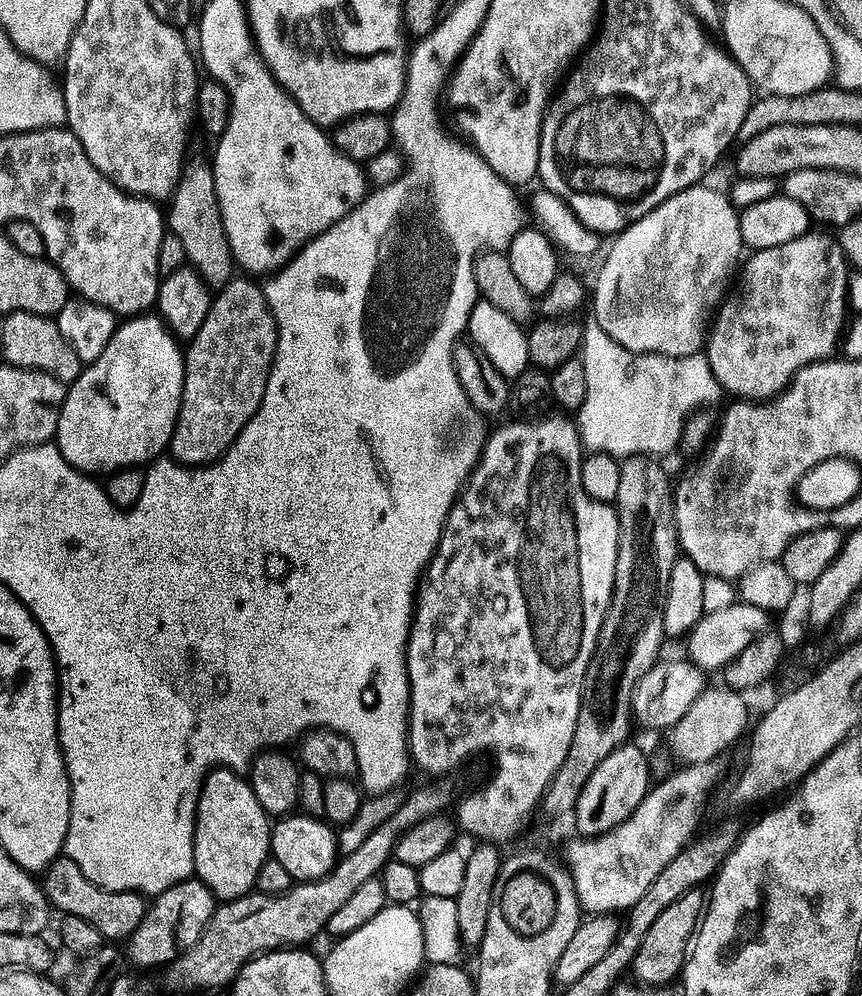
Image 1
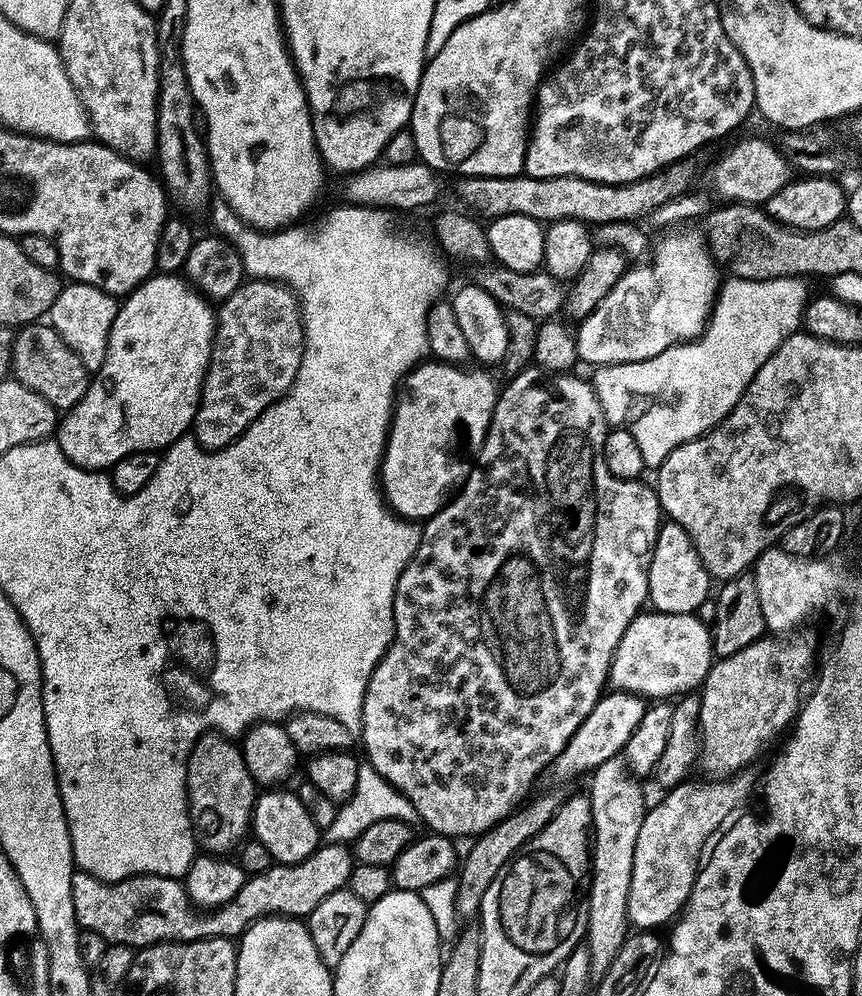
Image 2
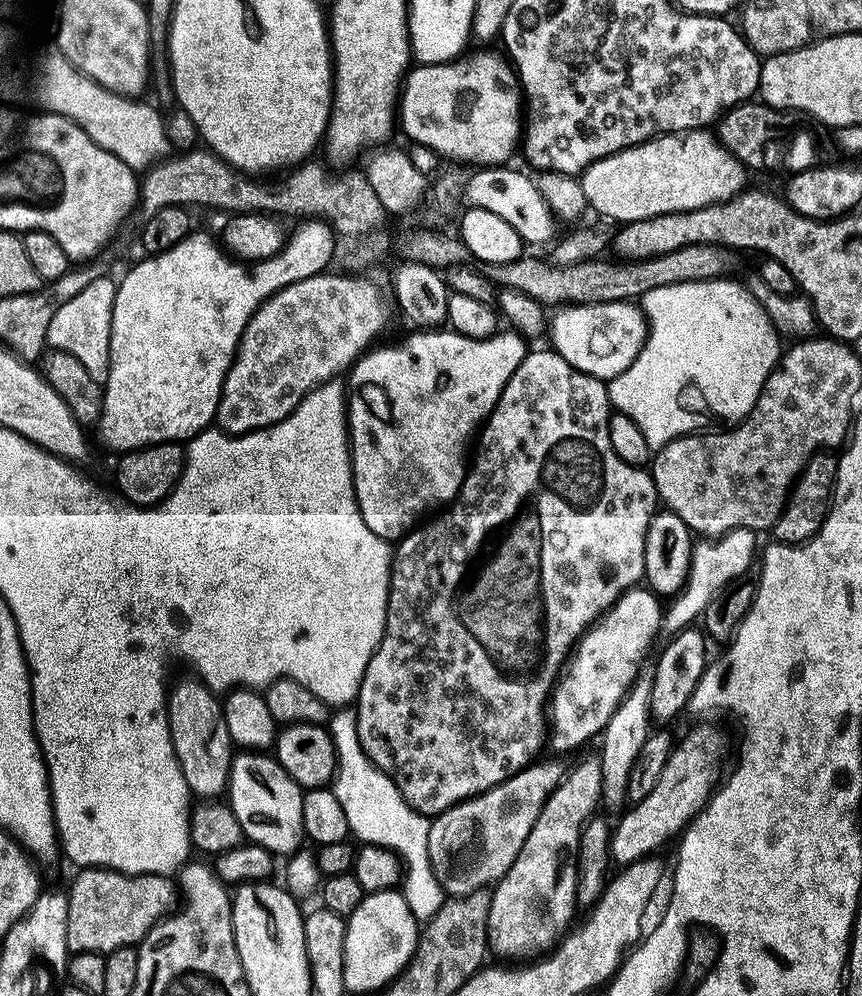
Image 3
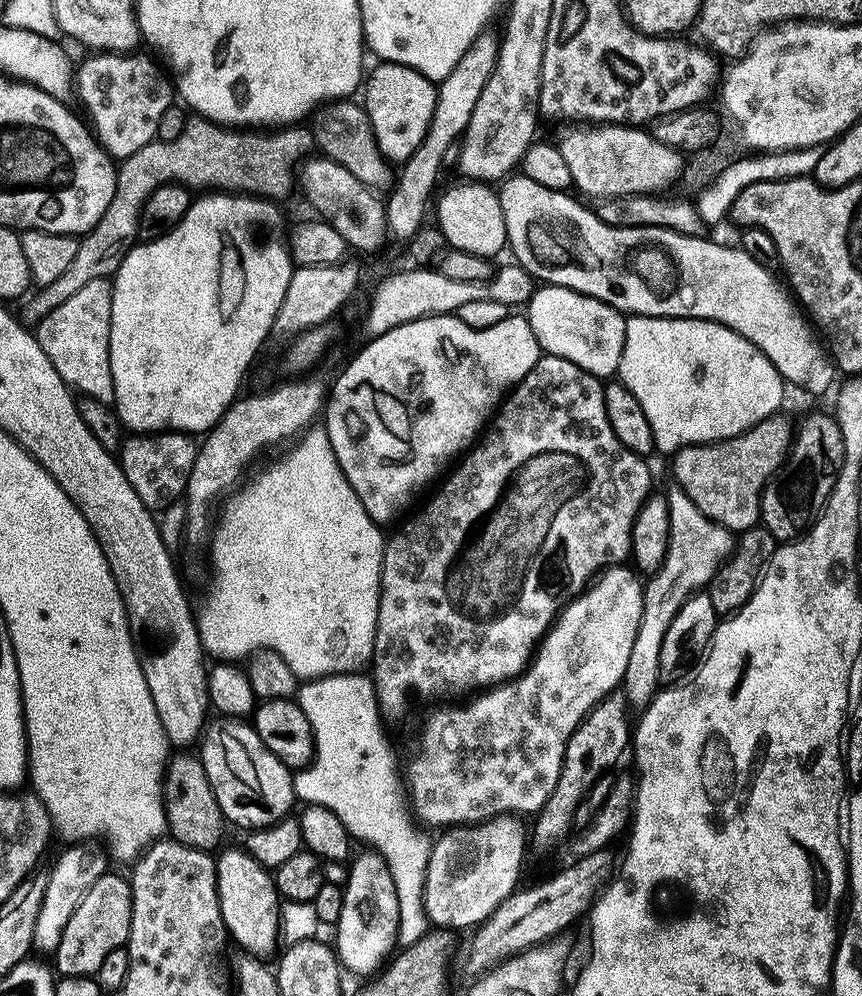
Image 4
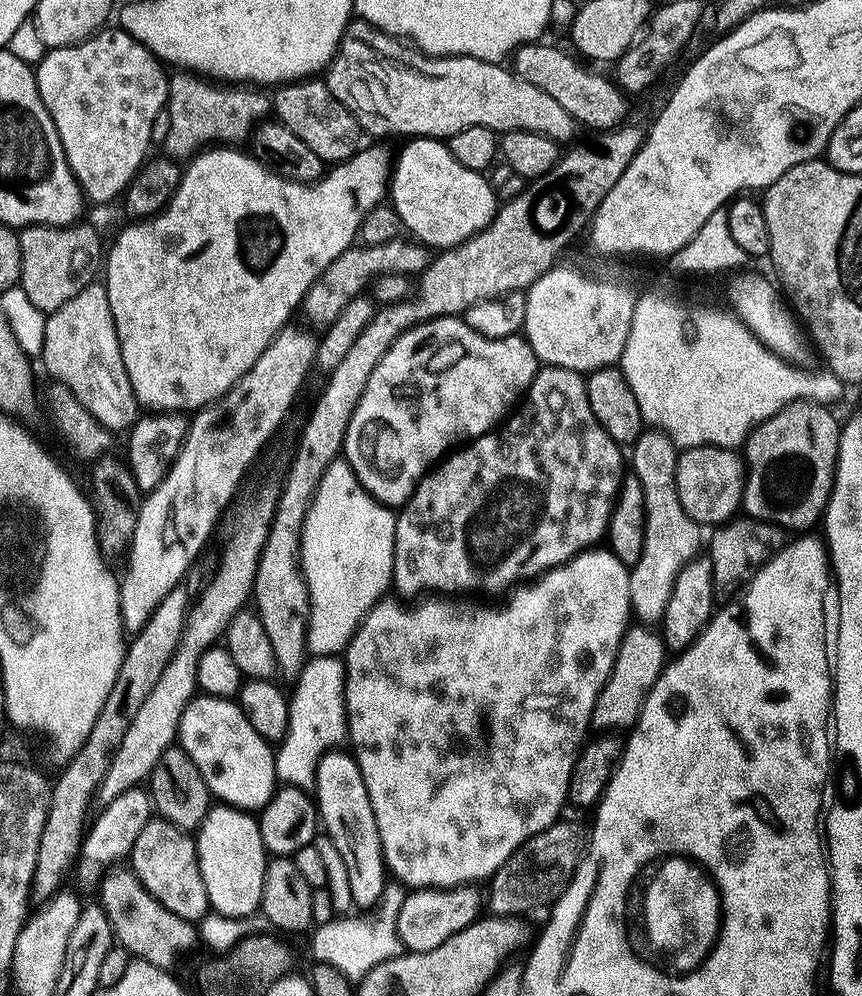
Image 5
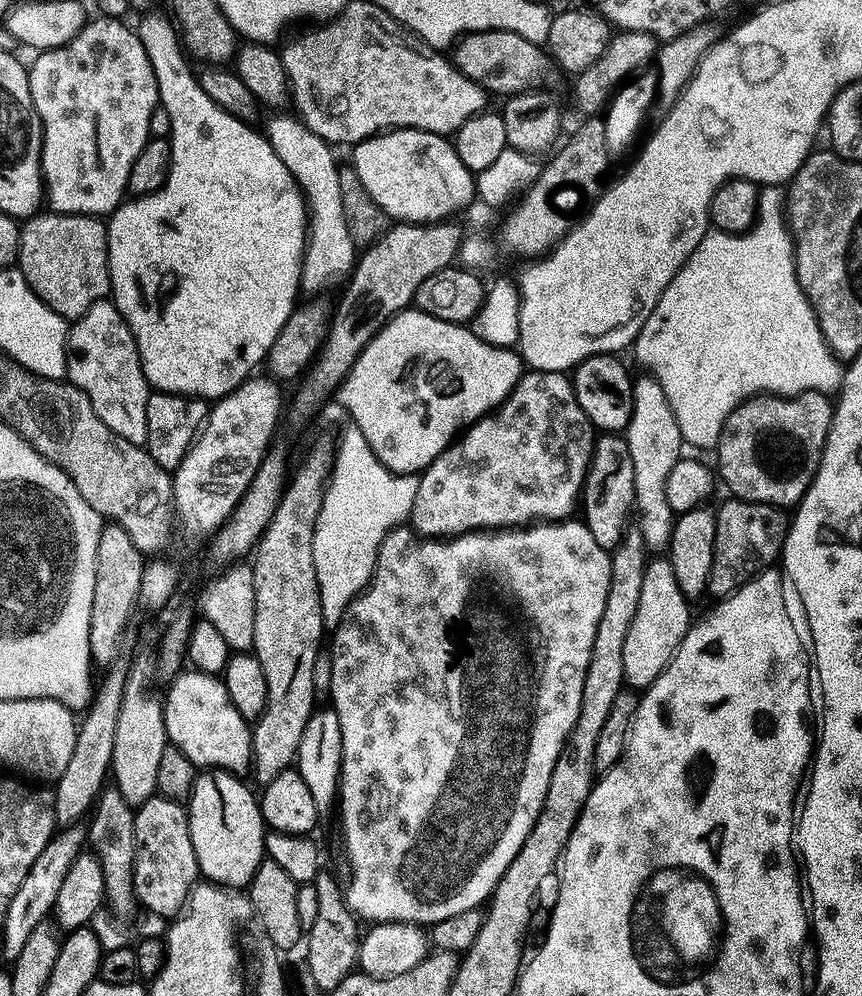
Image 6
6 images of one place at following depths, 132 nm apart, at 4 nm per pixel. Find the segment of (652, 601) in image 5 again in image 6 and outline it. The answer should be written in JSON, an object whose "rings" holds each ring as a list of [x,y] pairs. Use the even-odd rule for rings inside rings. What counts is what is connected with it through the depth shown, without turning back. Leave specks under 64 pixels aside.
{"rings":[[[651,378],[637,379],[634,390],[634,414],[626,433],[630,446],[630,455],[634,457],[634,490],[636,491],[636,512],[638,530],[643,533],[646,546],[653,553],[669,547],[676,530],[678,513],[670,506],[670,497],[666,494],[666,482],[670,482],[670,473],[685,455],[684,435],[674,418],[674,410],[658,381]]]}

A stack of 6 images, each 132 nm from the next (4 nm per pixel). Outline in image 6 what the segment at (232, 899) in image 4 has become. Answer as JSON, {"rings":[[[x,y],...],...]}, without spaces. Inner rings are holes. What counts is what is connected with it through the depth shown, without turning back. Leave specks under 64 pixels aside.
{"rings":[[[201,771],[187,805],[190,838],[194,838],[200,875],[225,890],[247,889],[266,859],[266,825],[261,801],[240,780],[243,779],[231,772]]]}

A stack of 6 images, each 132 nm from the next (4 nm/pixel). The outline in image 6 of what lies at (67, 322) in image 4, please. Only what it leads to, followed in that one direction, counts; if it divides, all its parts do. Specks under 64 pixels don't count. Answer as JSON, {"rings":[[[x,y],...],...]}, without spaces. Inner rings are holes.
{"rings":[[[111,299],[100,300],[68,333],[67,379],[90,398],[98,418],[126,442],[147,445],[146,406],[150,385],[142,370],[138,346],[130,326]]]}

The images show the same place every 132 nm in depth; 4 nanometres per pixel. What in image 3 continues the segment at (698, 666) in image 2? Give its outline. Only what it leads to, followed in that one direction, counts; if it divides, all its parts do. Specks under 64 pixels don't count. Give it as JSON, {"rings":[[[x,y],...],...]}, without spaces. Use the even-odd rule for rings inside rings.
{"rings":[[[637,586],[627,592],[615,606],[603,617],[596,621],[585,632],[579,644],[576,645],[567,665],[566,671],[561,675],[550,697],[550,724],[556,727],[556,737],[551,737],[553,744],[560,752],[568,752],[571,748],[580,748],[587,740],[592,740],[601,735],[604,729],[614,718],[618,706],[631,692],[633,684],[640,679],[644,659],[652,648],[652,643],[662,633],[665,611],[660,608],[661,601],[655,592],[644,586]]]}

